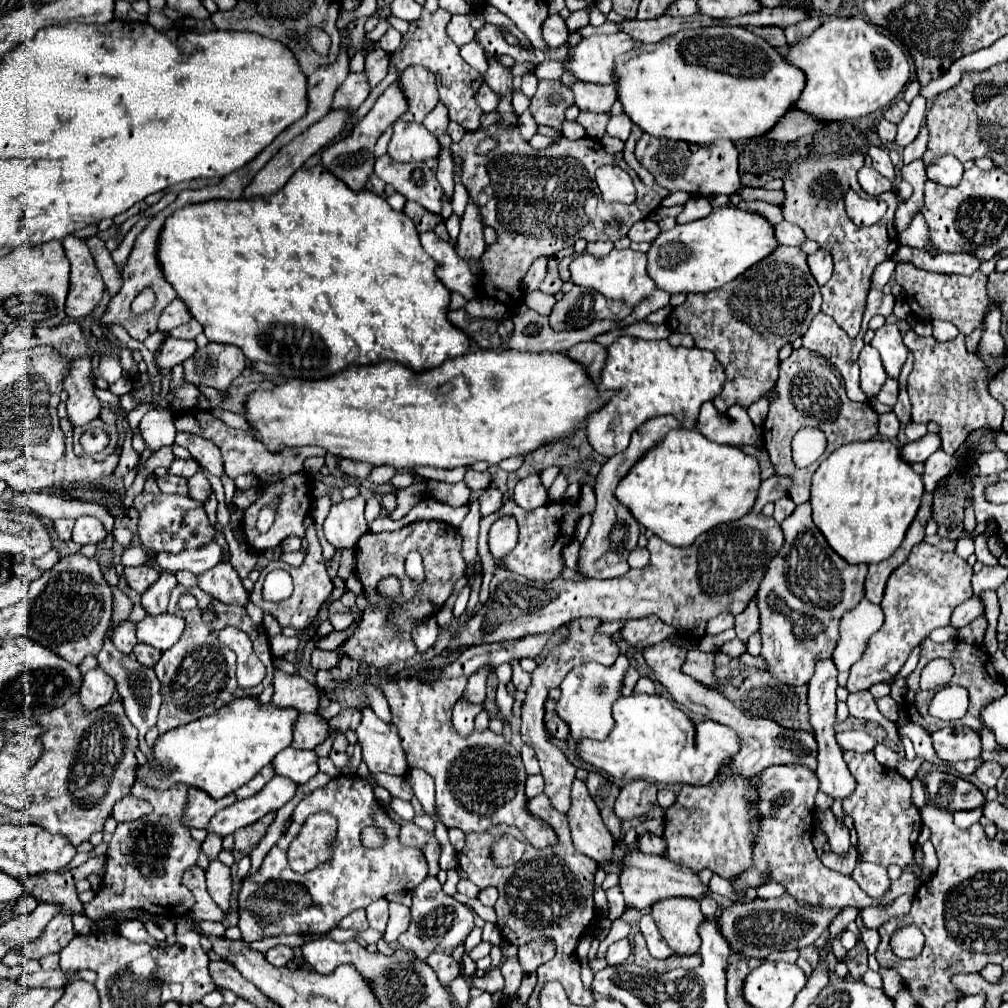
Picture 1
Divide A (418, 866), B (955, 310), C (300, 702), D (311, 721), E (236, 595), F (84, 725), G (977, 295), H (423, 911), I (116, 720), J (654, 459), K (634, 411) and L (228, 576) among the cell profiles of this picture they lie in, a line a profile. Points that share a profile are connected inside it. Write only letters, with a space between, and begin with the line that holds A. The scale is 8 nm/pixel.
A
B G
C
D
E L
F I
H
J
K

